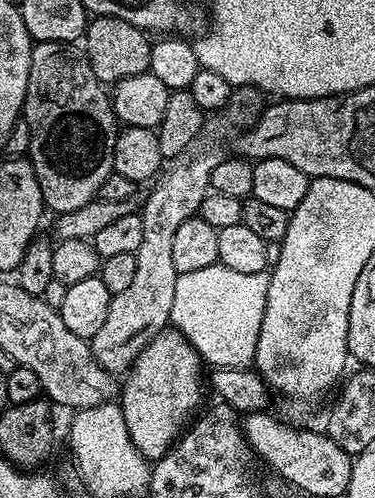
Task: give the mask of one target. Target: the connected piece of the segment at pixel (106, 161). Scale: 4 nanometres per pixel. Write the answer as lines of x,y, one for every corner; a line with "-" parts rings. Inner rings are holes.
39,40
33,45
22,116
28,122
28,159
40,182
43,205
49,211
51,208
51,213
54,214
80,210
80,206
88,206
88,202
92,202
98,196
100,186
104,186
104,178
108,178
114,171
114,151
120,121
114,115
111,93
96,78
85,51
77,43
61,44

